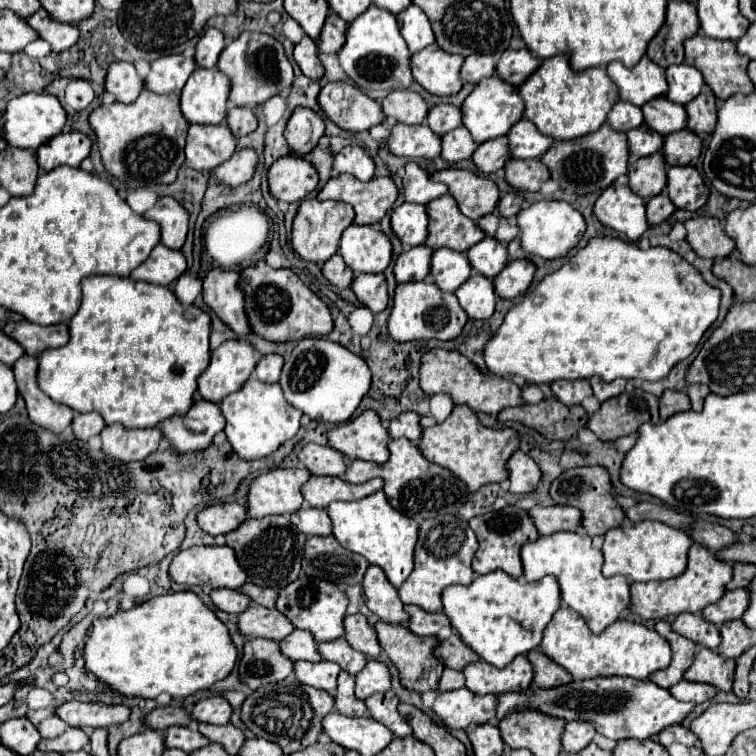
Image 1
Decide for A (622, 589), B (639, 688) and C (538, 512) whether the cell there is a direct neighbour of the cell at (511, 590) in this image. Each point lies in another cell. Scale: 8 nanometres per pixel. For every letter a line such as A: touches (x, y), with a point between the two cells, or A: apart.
A: touches (542, 578)
B: apart
C: apart

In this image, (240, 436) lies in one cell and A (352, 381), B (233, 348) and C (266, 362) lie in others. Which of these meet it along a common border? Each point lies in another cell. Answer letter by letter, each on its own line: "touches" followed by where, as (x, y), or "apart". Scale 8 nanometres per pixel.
A: touches (288, 400)
B: touches (236, 390)
C: touches (263, 381)

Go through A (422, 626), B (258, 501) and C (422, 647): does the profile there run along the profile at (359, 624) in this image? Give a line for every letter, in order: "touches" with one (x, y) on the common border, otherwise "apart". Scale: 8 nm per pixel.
A: apart
B: apart
C: touches (377, 639)

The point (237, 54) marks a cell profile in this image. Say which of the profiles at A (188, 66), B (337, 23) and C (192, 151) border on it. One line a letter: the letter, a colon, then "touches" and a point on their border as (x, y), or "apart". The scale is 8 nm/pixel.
A: apart
B: apart
C: apart

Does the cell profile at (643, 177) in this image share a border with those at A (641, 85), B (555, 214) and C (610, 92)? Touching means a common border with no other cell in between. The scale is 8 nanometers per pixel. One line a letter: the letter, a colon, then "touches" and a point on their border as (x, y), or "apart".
A: apart
B: apart
C: apart

